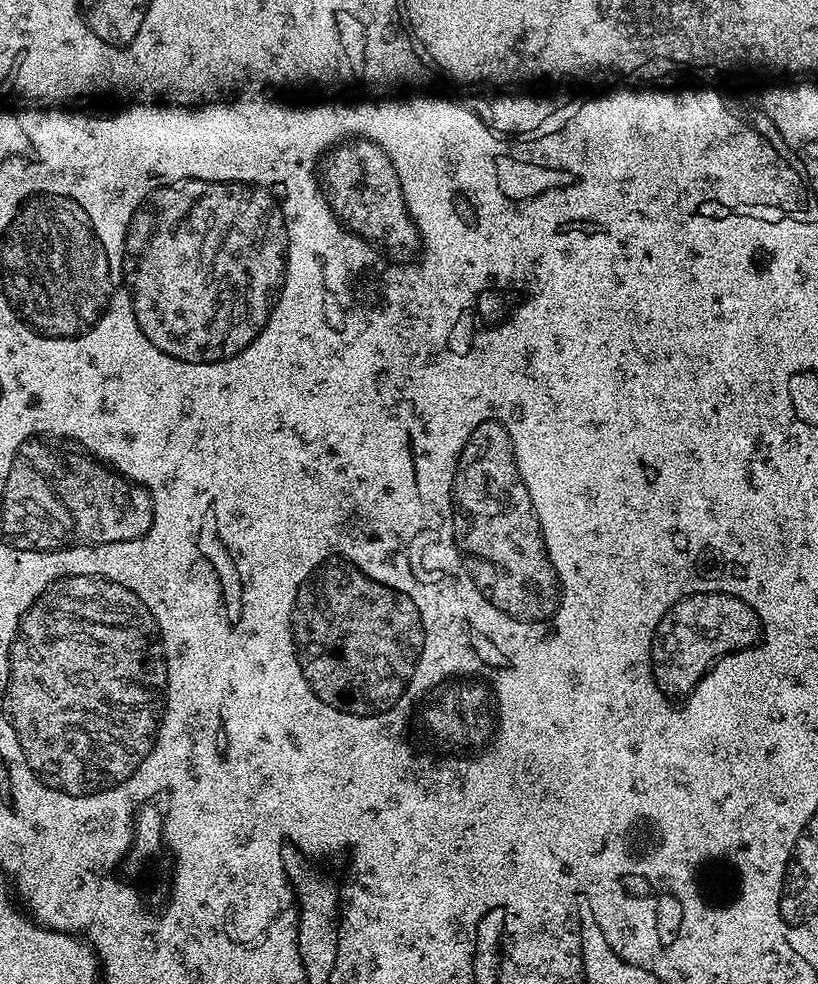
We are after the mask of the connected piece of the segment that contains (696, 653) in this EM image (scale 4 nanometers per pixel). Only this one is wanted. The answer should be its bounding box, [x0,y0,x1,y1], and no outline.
[652,592,762,698]

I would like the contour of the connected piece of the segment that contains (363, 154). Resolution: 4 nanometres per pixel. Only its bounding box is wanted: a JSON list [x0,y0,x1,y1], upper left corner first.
[322,138,421,261]

